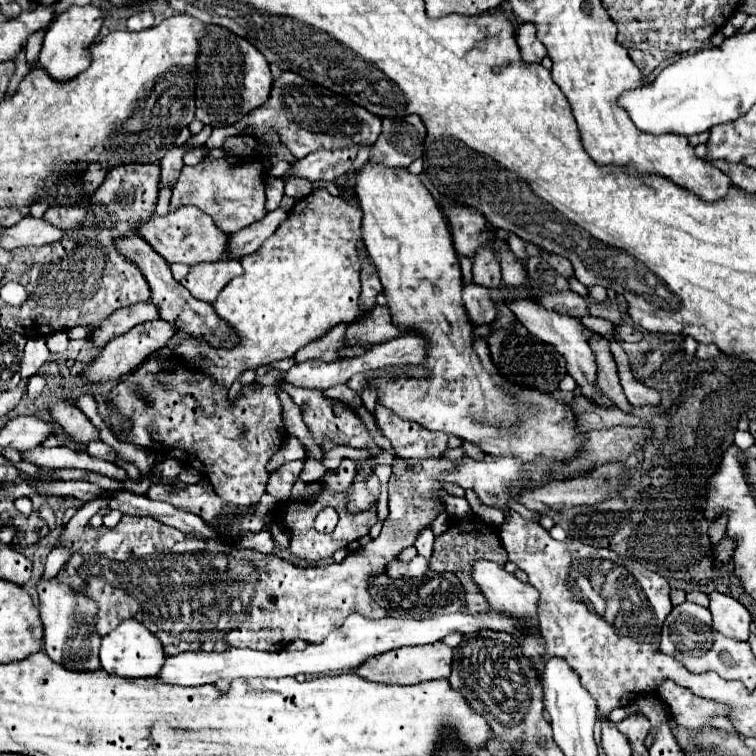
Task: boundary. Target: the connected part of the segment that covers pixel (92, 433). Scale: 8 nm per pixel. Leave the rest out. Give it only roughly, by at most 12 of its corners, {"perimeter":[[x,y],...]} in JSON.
{"perimeter":[[65,402],[51,418],[75,440],[89,444],[99,432],[85,414]]}

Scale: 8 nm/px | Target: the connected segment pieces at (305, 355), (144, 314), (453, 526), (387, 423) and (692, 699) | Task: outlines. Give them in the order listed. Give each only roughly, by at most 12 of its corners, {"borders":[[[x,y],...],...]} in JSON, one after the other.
{"borders":[[[345,324],[335,326],[295,354],[297,362],[319,358],[333,362],[347,346]],[[151,302],[111,314],[89,336],[95,348],[159,318]],[[473,516],[435,538],[429,570],[459,576],[469,614],[489,612],[475,560],[507,564],[497,530]],[[381,404],[375,422],[399,458],[439,458],[443,432],[405,422]],[[671,680],[655,694],[685,728],[709,726],[728,706],[699,698]]]}

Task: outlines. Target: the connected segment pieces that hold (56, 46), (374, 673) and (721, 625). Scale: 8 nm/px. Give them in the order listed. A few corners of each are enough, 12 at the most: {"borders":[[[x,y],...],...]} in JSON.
{"borders":[[[71,6],[49,28],[41,68],[67,82],[91,64],[103,24],[95,6]],[[435,642],[371,656],[353,672],[411,686],[447,678],[453,648]],[[711,594],[717,632],[749,638],[751,614],[735,598]]]}

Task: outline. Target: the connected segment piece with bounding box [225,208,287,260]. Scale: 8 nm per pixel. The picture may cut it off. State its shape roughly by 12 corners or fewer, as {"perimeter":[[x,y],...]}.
{"perimeter":[[277,208],[231,234],[225,258],[253,254],[287,218]]}

